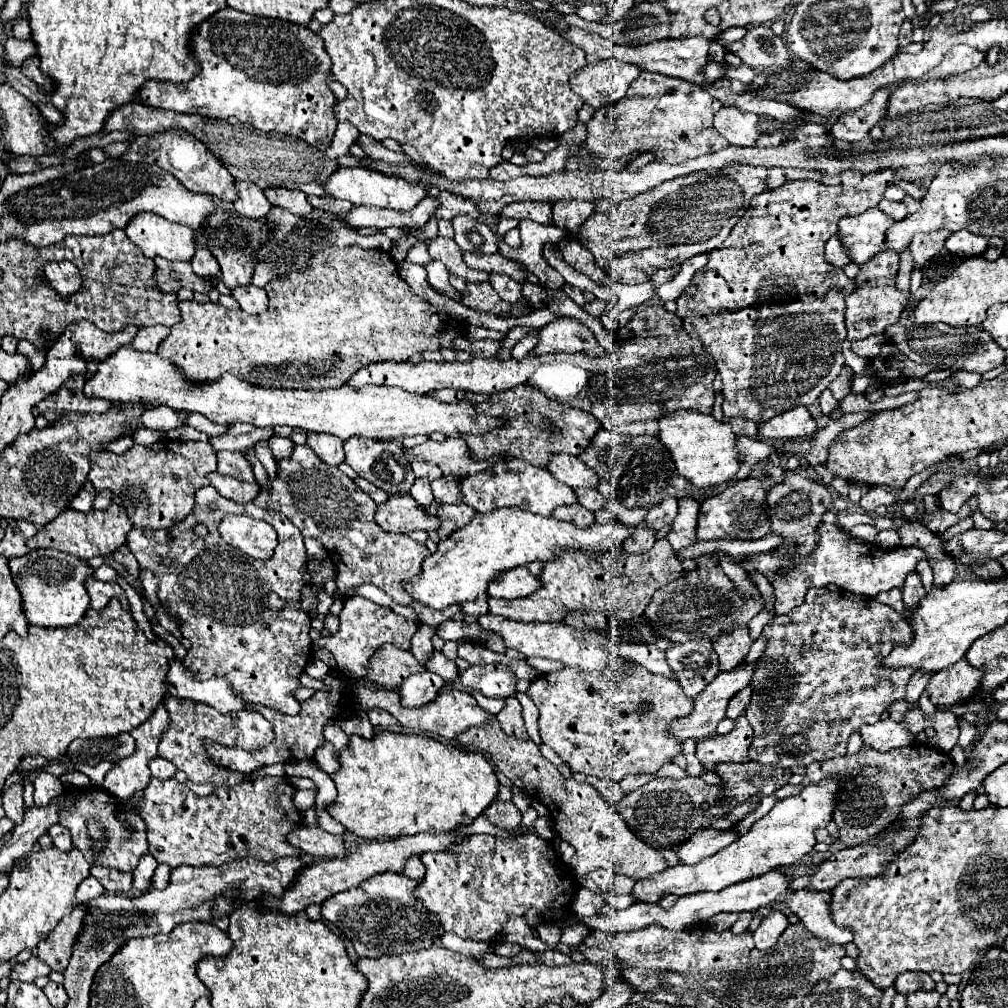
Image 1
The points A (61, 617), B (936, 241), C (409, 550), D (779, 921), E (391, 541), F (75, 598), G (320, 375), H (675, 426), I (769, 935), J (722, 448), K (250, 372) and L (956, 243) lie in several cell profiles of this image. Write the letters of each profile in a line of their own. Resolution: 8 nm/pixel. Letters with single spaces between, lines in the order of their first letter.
A F
B
C E
D I
G K
H J
L

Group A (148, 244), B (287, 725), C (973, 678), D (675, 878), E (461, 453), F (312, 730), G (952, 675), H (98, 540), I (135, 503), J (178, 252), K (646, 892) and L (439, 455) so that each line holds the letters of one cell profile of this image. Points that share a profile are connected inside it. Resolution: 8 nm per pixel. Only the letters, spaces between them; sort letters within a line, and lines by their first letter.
A J
B F
C G
D K
E L
H
I

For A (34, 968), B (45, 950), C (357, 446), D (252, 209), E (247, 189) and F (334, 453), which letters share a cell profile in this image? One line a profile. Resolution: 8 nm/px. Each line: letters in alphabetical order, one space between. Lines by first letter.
A
B
C
D E
F

